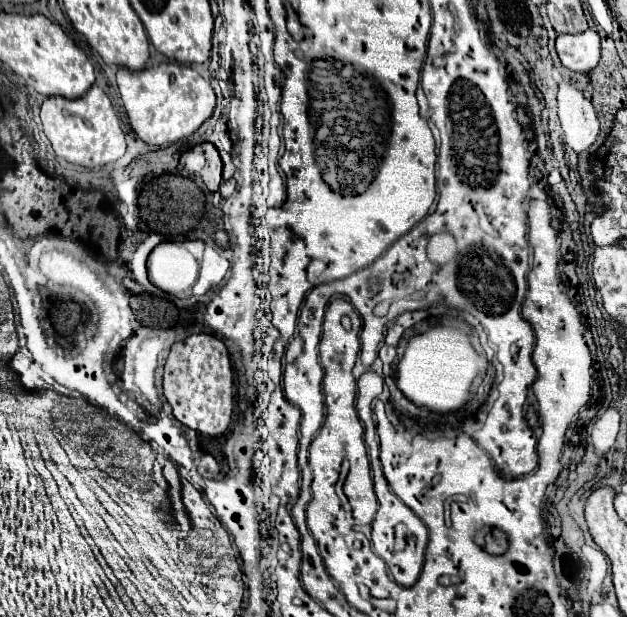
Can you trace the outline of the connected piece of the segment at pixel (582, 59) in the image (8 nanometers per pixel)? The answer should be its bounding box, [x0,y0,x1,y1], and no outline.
[557,30,599,74]

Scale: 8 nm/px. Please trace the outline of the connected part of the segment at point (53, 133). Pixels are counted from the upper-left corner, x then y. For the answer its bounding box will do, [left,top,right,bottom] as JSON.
[41,86,125,168]

